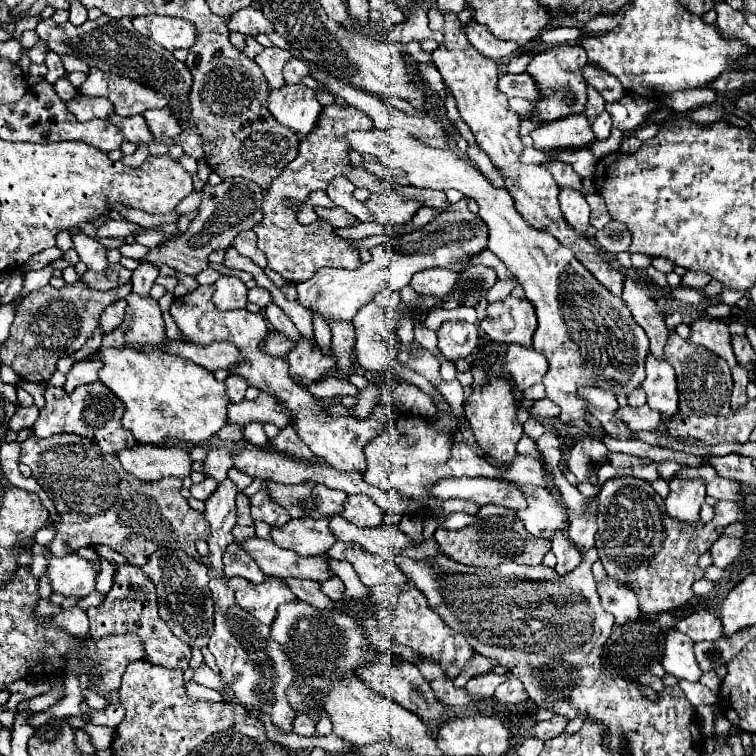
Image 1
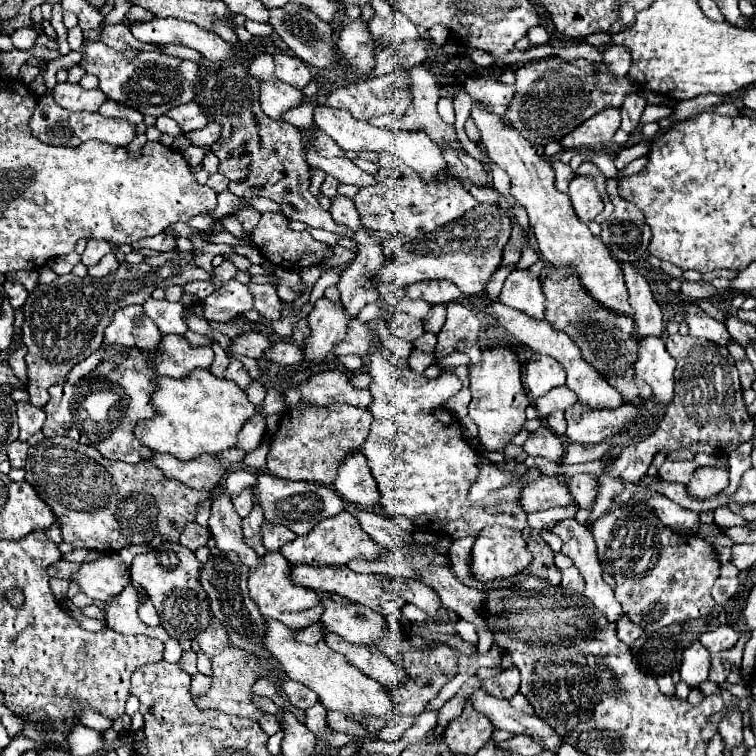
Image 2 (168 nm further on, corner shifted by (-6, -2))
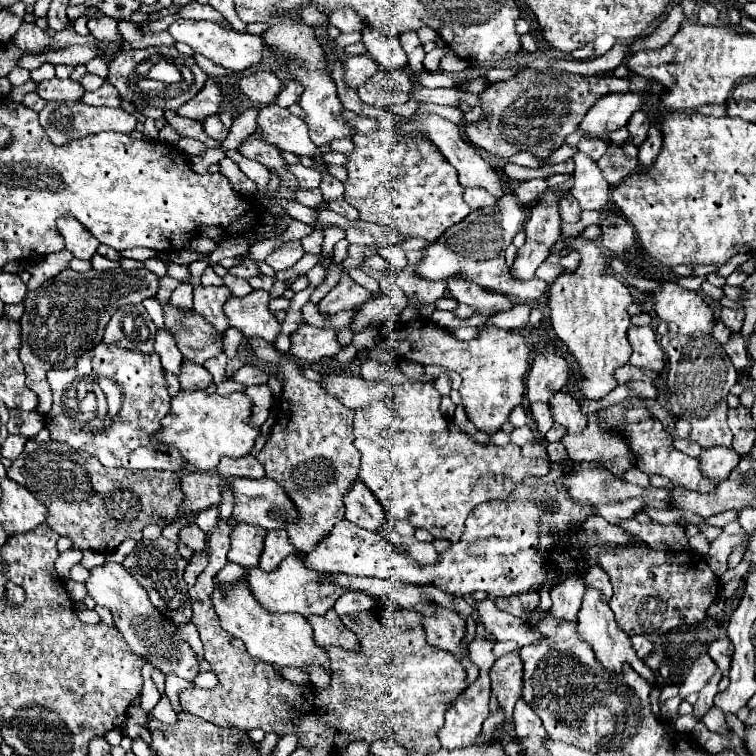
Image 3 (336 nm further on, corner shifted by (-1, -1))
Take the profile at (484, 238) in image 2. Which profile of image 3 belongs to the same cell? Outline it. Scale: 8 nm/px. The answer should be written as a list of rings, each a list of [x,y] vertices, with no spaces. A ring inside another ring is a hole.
[[[504,194],[500,198],[500,210],[484,208],[468,214],[462,222],[458,222],[458,226],[450,226],[450,230],[446,230],[434,244],[424,250],[422,260],[414,266],[414,274],[422,274],[422,278],[428,280],[462,278],[482,286],[484,290],[506,294],[516,302],[534,302],[546,292],[546,282],[538,278],[528,282],[514,280],[504,260],[504,252],[512,244],[512,238],[522,230],[524,220],[526,212],[516,196]],[[496,216],[500,216],[500,222],[496,220]]]

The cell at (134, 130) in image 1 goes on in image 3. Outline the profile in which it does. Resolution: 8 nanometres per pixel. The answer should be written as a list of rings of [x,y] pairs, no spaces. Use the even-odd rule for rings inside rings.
[[[104,82],[104,86],[100,86],[96,92],[86,92],[82,96],[82,102],[84,104],[90,104],[90,106],[110,106],[110,108],[120,108],[120,94],[118,90]]]

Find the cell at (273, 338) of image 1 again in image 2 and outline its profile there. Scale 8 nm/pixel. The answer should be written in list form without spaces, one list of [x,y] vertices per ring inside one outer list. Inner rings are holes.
[[[243,333],[231,341],[231,351],[243,357],[261,359],[265,355],[265,349],[271,347],[271,341],[261,333]]]

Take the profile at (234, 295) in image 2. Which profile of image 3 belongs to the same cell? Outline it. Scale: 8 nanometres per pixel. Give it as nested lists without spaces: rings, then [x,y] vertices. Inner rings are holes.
[[[196,286],[194,288],[194,310],[200,316],[204,316],[218,332],[226,332],[226,328],[230,326],[226,322],[226,314],[222,312],[226,298],[232,298],[226,286],[208,286],[208,288]]]

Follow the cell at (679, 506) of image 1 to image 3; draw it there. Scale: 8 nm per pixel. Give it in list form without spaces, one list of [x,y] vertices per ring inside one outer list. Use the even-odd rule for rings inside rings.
[[[706,448],[702,450],[700,458],[700,470],[706,478],[722,482],[730,476],[730,470],[734,470],[734,466],[740,462],[740,456],[732,450],[732,448]]]

